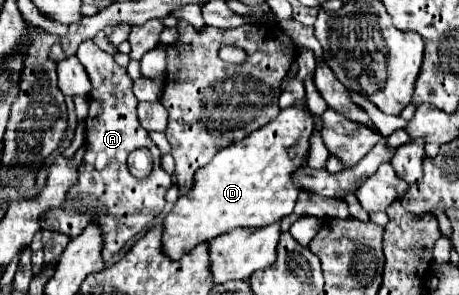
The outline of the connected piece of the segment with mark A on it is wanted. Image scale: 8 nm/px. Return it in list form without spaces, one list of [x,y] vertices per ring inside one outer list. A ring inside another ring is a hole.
[[[93,39],[83,41],[75,55],[85,65],[93,83],[93,93],[89,95],[89,115],[85,121],[87,151],[79,167],[77,187],[69,191],[61,209],[47,211],[43,215],[43,227],[77,237],[87,223],[99,223],[105,233],[103,259],[109,261],[127,241],[141,233],[151,219],[163,211],[171,177],[161,169],[161,153],[137,119],[139,101],[133,97],[127,71],[113,61],[113,55],[107,55],[103,49],[99,49]],[[137,147],[147,147],[155,157],[155,169],[145,179],[133,177],[127,169],[127,155]],[[75,201],[79,201],[81,207],[75,207]]]

